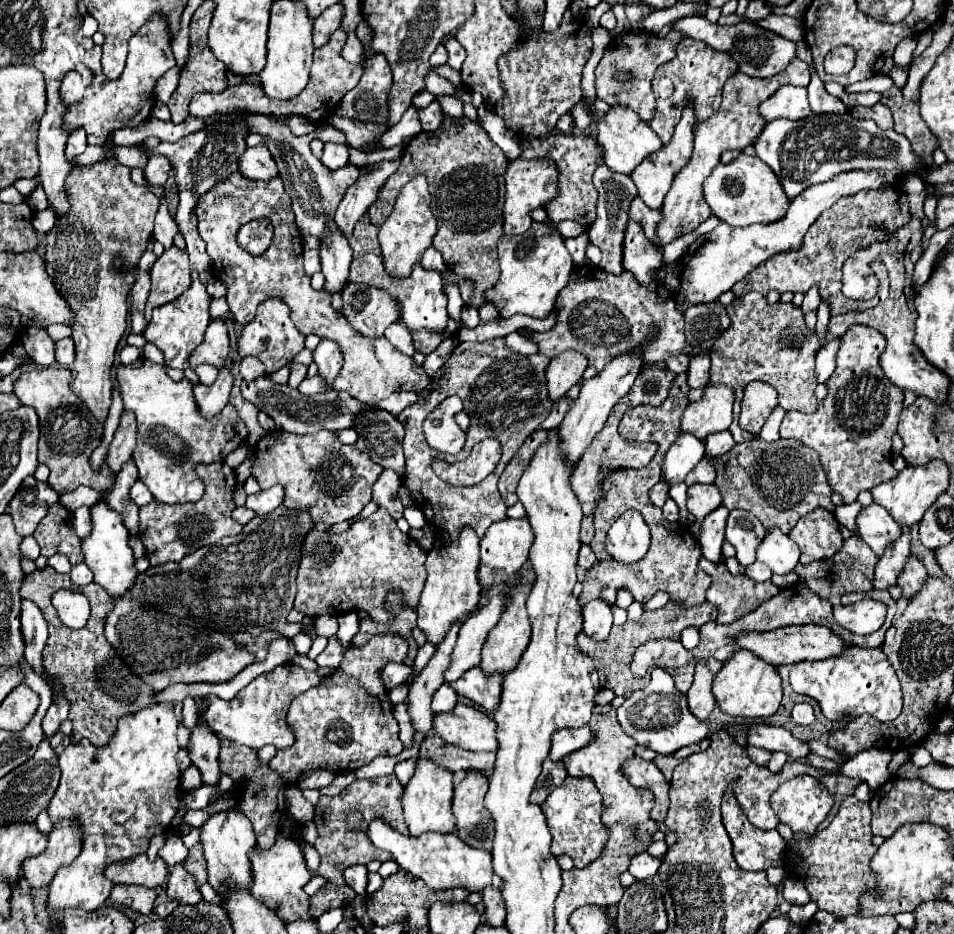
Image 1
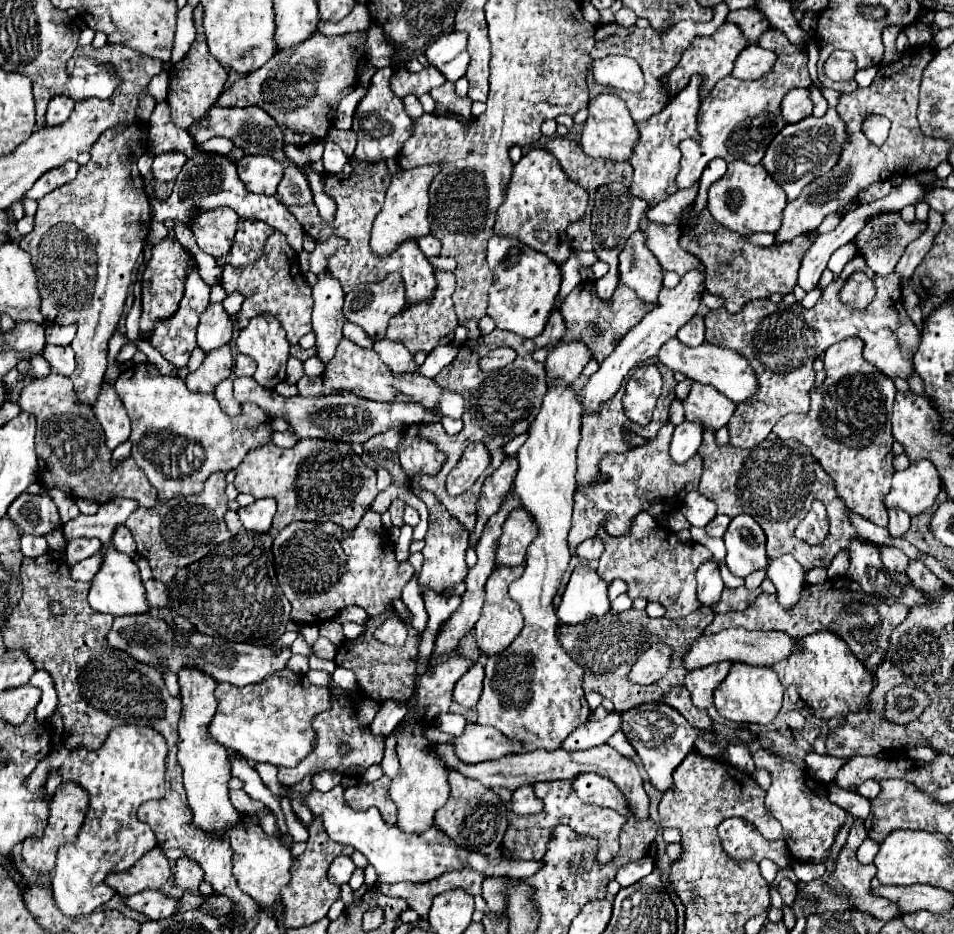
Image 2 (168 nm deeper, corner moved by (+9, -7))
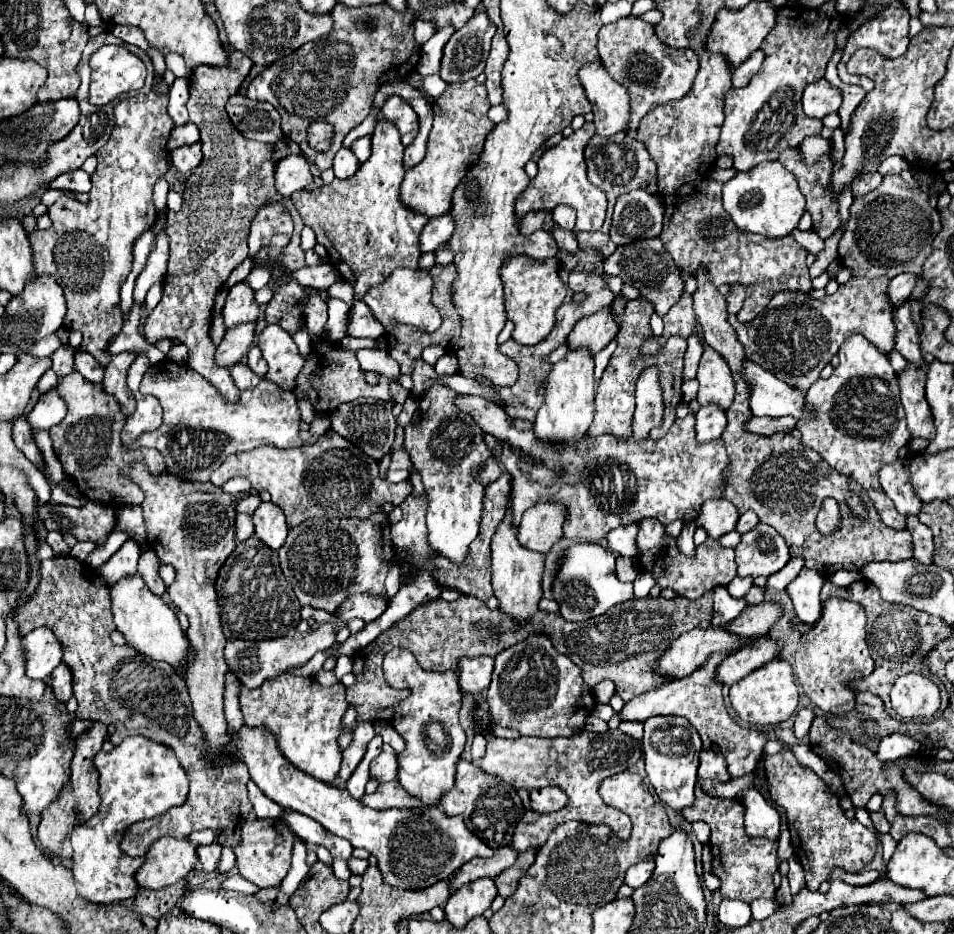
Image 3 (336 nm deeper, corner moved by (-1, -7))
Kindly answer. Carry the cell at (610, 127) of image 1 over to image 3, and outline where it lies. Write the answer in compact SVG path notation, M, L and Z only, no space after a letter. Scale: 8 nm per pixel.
M601 62L581 66L579 80L593 106L595 128L599 136L613 136L625 130L629 122L629 94L615 82Z

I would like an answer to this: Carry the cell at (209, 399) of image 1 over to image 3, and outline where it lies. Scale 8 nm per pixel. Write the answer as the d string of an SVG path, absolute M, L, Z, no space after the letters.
M245 322L245 324L229 328L225 332L223 342L217 346L215 362L225 368L239 362L243 358L243 354L247 354L249 346L255 338L255 326L257 326L257 322Z

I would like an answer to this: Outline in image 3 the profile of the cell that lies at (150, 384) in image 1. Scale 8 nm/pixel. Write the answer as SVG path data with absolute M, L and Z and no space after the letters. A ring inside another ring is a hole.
M167 360L153 364L141 382L141 394L149 394L155 396L163 408L163 424L147 434L137 436L137 440L133 442L133 448L157 448L167 464L167 472L175 474L179 478L185 478L189 482L207 482L211 472L217 470L217 466L221 466L221 462L229 456L229 454L237 454L237 452L247 452L253 450L257 446L265 446L265 444L273 444L277 448L293 448L293 446L303 446L305 440L299 438L299 424L301 424L301 412L297 406L297 398L293 392L279 388L275 382L263 378L255 388L247 388L241 392L241 400L235 404L225 402L225 398L217 392L217 388L207 382L201 374L197 374L193 368L189 368L187 364L177 364L173 360L169 360L169 370L167 370ZM299 418L299 422L291 422Z

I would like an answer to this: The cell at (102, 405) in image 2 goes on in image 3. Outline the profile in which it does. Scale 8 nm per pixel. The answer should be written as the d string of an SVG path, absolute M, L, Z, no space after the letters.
M121 352L111 356L111 362L105 366L105 378L103 378L103 388L107 394L113 394L121 402L121 410L125 410L127 416L135 412L135 398L129 394L129 388L125 384L127 380L127 370L133 364L137 354L133 352Z

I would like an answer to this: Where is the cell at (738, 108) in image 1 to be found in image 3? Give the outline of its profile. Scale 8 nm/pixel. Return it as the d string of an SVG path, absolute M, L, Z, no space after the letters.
M825 2L819 8L803 8L803 6L783 6L777 14L777 24L763 40L761 50L765 52L765 60L761 70L753 76L747 88L731 88L725 98L725 122L721 128L721 140L717 144L717 156L729 154L735 160L737 170L751 170L761 162L771 162L779 158L779 152L789 146L799 146L807 136L821 134L823 124L817 118L809 118L801 108L801 94L809 82L817 82L823 78L825 66L835 50L835 34L845 24L845 16L837 12L835 2Z

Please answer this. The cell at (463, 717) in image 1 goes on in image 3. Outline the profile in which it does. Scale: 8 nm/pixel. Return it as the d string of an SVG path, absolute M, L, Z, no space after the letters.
M619 728L607 730L603 734L597 732L581 732L569 738L529 738L521 736L517 740L507 738L489 738L487 742L487 754L481 760L481 768L485 772L491 772L499 776L503 782L527 786L527 788L545 788L545 786L559 786L567 792L569 802L565 810L559 812L529 812L521 818L521 822L515 828L513 836L513 848L519 852L525 852L527 848L541 848L549 834L567 820L579 820L587 824L607 824L611 830L621 836L623 840L631 834L631 820L627 814L609 808L601 796L599 786L605 778L625 772L631 766L637 764L637 760L643 756L641 740L635 740L627 734L623 734Z

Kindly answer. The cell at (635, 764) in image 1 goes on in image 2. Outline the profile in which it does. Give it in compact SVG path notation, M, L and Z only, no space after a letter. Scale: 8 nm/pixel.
M437 744L431 746L431 752L437 754L437 758L441 758L447 766L447 770L459 770L463 776L467 778L475 778L479 780L483 786L487 788L509 788L511 792L523 784L535 784L535 782L553 782L553 780L563 780L563 778L573 778L581 772L597 772L603 778L609 778L611 782L615 782L615 786L627 796L629 802L629 810L633 812L633 816L639 818L649 818L649 796L643 788L643 778L635 766L633 760L621 756L617 750L613 750L609 744L591 748L591 750L581 750L581 752L567 752L567 750L533 750L533 752L523 752L517 756L503 756L499 760L487 760L487 762L479 762L479 764L465 764L461 760L455 758L453 750L449 744Z

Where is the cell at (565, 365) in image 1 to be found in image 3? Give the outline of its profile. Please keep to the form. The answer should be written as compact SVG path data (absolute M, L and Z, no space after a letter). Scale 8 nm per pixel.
M611 304L603 306L599 312L581 318L569 334L569 348L589 346L593 354L603 350L619 332L619 324L611 312Z

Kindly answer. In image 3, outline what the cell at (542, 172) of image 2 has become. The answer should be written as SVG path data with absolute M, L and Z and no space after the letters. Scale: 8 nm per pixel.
M585 122L581 130L573 132L569 138L563 138L555 148L543 152L543 156L537 160L539 174L531 180L527 190L517 198L517 220L525 216L531 210L547 210L551 212L557 204L569 204L577 212L577 224L575 232L565 232L561 228L553 230L553 236L561 250L573 250L573 254L579 250L575 234L581 230L601 230L607 210L607 198L587 180L587 164L585 164L585 148L595 134L593 122Z

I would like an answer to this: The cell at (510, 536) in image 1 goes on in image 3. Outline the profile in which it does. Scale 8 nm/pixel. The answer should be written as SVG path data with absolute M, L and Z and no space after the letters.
M539 502L539 506L533 506L525 510L521 526L519 526L519 542L535 552L547 554L555 542L563 536L563 522L567 520L567 510L559 502Z

